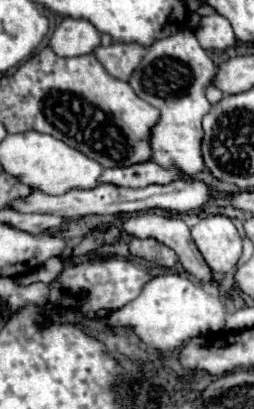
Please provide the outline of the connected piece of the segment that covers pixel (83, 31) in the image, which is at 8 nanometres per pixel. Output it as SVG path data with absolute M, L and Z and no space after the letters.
M66 17L50 37L50 47L60 57L92 53L100 45L100 31L86 19Z

